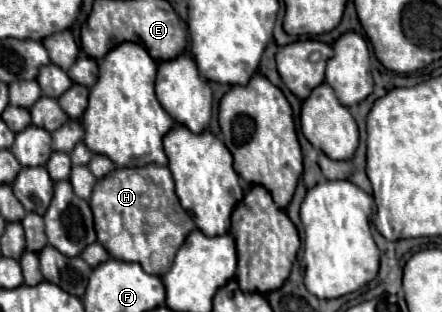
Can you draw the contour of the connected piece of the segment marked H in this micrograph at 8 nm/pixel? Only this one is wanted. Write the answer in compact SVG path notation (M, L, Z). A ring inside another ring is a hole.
M148 164L142 168L116 168L96 182L90 208L94 212L98 242L110 256L138 262L144 272L154 276L164 276L170 270L178 248L194 230L194 220L182 210L174 192L174 178L166 166Z

